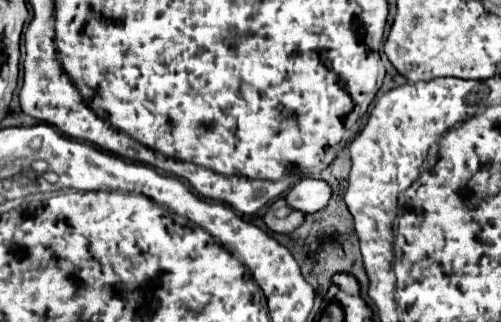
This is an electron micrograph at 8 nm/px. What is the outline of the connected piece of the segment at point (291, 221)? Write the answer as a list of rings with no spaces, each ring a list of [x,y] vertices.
[[[279,198],[279,200],[273,202],[273,206],[269,206],[263,220],[265,220],[269,230],[279,232],[279,234],[291,234],[295,228],[299,228],[303,224],[305,214],[295,212],[295,208],[287,208],[285,198]]]

